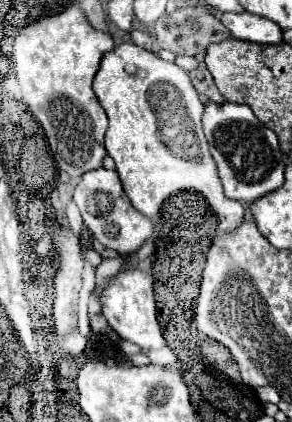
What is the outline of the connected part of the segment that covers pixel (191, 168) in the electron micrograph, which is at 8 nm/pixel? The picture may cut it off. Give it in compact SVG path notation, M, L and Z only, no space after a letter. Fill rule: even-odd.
M133 43L117 45L103 55L101 67L93 81L93 91L109 117L109 129L105 133L105 149L115 161L119 179L133 207L159 225L159 211L163 203L179 191L199 191L205 199L205 191L223 191L217 177L217 167L209 155L209 145L201 131L203 103L189 79L189 75L175 63L167 63L153 51L141 49Z

